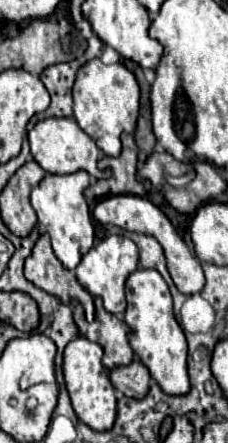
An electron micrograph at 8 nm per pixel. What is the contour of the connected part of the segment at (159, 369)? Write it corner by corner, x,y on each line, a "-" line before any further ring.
136,270
136,272
132,272
128,276
128,280
126,280
126,300
128,300
126,324
130,328
128,330
128,342
130,342
132,350
140,356
140,360
144,362
144,366
150,370
152,378
158,382
158,386
166,394
188,394
190,382
188,382
188,370
186,370
186,356
188,356
186,336
184,336
180,324
174,318
172,296
170,296
168,284
160,276
160,272
158,270

